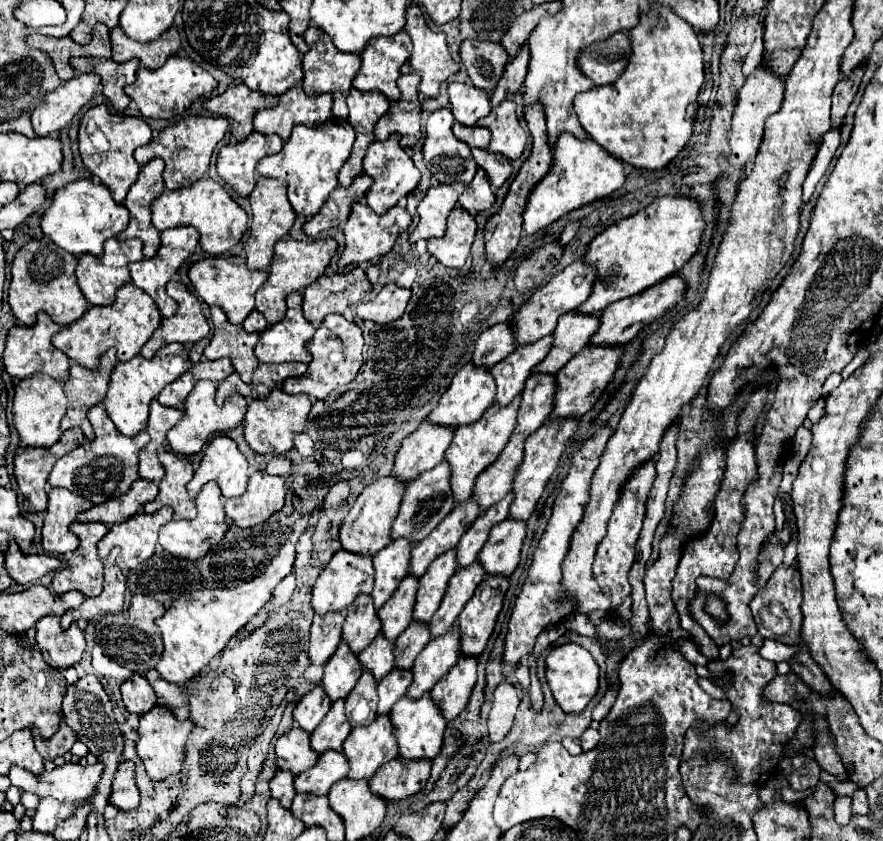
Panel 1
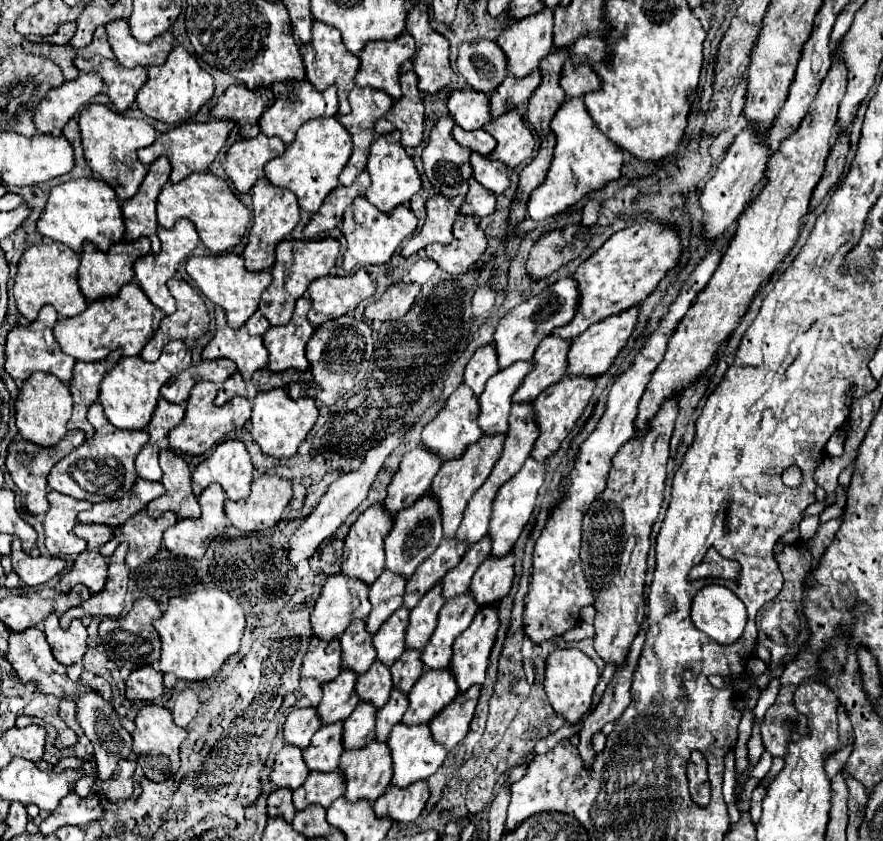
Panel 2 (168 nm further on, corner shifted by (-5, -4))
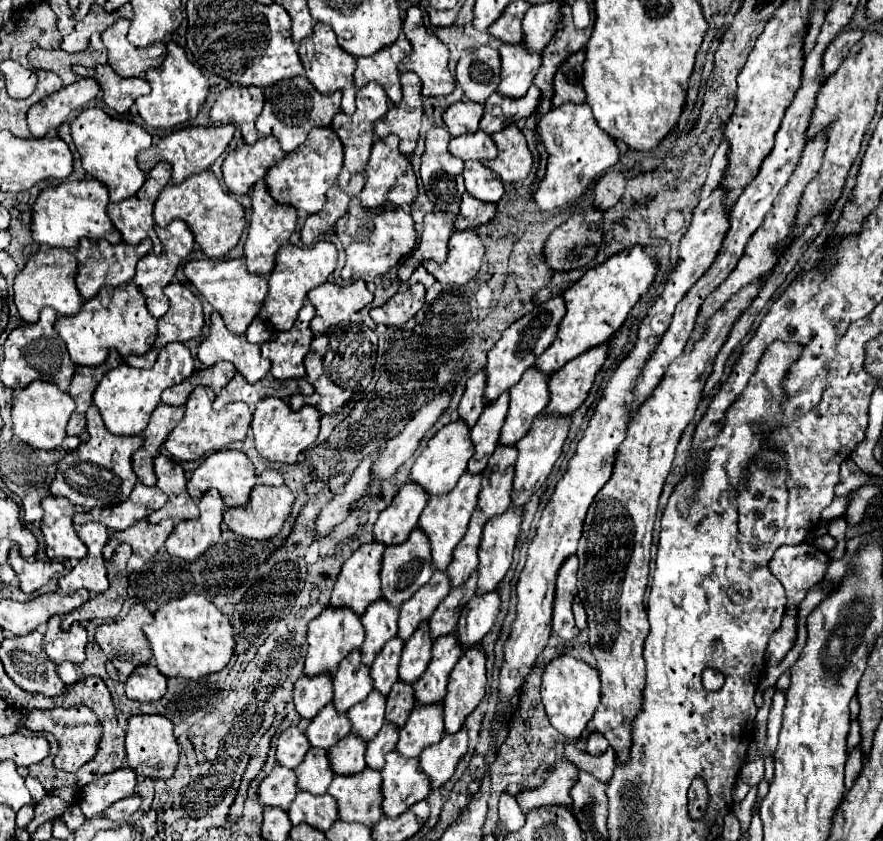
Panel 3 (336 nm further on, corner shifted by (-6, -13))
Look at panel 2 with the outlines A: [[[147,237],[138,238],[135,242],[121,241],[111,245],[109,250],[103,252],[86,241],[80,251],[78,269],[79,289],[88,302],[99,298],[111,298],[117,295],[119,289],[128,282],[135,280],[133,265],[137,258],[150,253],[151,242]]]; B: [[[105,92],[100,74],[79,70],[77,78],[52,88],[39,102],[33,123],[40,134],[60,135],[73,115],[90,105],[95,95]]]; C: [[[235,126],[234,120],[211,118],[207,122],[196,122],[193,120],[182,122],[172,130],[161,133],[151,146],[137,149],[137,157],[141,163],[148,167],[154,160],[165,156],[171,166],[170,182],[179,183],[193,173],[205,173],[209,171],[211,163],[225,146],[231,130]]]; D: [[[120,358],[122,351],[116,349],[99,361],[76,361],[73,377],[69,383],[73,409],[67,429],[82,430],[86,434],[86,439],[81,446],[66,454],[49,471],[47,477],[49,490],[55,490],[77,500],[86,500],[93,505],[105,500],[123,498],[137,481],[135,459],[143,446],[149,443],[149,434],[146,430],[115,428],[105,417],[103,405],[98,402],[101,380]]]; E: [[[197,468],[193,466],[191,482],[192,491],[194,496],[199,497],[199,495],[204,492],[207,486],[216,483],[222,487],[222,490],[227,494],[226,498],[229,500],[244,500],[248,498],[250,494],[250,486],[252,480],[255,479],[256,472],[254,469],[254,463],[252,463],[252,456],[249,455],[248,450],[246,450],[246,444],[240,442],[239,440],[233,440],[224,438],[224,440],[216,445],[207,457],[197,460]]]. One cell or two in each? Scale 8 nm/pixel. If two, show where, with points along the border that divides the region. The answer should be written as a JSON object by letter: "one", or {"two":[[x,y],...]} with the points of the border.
{"A":"one","B":"one","C":"one","D":{"two":[[97,401],[86,411],[85,417],[93,428],[92,435],[86,439]]},"E":"one"}

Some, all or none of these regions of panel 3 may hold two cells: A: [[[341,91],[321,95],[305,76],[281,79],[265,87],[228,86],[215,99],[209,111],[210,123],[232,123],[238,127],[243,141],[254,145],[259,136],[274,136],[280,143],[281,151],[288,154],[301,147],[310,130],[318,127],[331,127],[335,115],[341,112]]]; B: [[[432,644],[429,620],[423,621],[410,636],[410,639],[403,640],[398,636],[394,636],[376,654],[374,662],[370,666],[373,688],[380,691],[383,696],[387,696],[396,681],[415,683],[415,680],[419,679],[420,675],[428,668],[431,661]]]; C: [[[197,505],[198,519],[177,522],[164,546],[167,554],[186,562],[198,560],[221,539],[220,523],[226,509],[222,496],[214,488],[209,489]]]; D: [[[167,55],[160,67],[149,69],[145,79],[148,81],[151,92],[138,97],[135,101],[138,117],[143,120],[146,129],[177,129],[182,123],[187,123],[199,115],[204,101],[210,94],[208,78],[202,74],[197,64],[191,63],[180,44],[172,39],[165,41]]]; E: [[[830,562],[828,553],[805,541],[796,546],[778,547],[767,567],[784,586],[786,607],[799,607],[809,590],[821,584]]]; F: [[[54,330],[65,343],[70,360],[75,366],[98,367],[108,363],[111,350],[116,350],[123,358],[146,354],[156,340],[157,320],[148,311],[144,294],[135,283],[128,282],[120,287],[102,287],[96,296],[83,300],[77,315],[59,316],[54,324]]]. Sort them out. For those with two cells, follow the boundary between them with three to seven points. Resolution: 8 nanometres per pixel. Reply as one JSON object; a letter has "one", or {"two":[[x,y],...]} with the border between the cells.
{"A":{"two":[[263,90],[263,108],[254,123],[259,135]]},"B":{"two":[[405,640],[398,661],[397,675],[399,679]]},"C":"one","D":"one","E":"one","F":"one"}

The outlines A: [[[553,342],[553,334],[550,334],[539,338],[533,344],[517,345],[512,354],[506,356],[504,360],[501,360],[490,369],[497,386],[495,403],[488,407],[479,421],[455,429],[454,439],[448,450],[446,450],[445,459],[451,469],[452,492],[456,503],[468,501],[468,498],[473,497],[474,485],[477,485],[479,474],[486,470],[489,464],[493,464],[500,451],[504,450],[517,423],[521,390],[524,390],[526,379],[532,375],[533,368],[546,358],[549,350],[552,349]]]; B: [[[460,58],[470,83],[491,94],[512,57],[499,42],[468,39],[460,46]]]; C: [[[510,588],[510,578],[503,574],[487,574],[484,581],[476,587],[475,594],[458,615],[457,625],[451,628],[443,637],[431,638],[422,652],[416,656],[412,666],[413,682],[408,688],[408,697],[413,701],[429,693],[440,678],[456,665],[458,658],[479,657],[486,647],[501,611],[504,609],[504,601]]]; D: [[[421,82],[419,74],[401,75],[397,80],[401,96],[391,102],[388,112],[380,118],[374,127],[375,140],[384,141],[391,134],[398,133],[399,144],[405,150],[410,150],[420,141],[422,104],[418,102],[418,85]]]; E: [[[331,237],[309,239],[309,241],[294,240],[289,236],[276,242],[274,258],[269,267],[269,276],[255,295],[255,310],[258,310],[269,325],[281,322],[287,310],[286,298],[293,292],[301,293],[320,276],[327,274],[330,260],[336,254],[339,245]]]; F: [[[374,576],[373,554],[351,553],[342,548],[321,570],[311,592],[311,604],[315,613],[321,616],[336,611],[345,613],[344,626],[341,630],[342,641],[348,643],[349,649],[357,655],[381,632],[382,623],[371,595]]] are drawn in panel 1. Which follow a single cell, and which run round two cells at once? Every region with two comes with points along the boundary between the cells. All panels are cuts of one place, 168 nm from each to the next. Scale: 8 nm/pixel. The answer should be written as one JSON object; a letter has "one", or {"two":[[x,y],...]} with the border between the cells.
{"A":{"two":[[520,395],[518,394],[505,405],[495,403]]},"B":"one","C":{"two":[[457,625],[457,632],[460,637],[459,652],[462,655]]},"D":"one","E":"one","F":{"two":[[370,594],[362,592],[344,611]]}}

